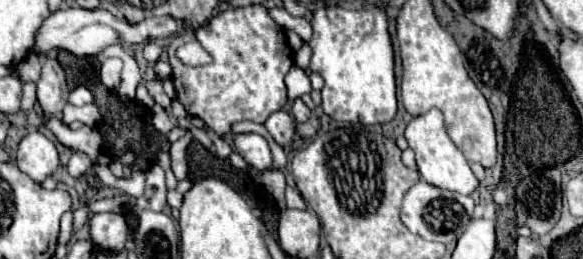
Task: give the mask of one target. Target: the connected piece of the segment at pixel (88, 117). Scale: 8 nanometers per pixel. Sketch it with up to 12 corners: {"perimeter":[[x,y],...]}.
{"perimeter":[[94,104],[64,106],[62,122],[96,126],[100,112]]}

